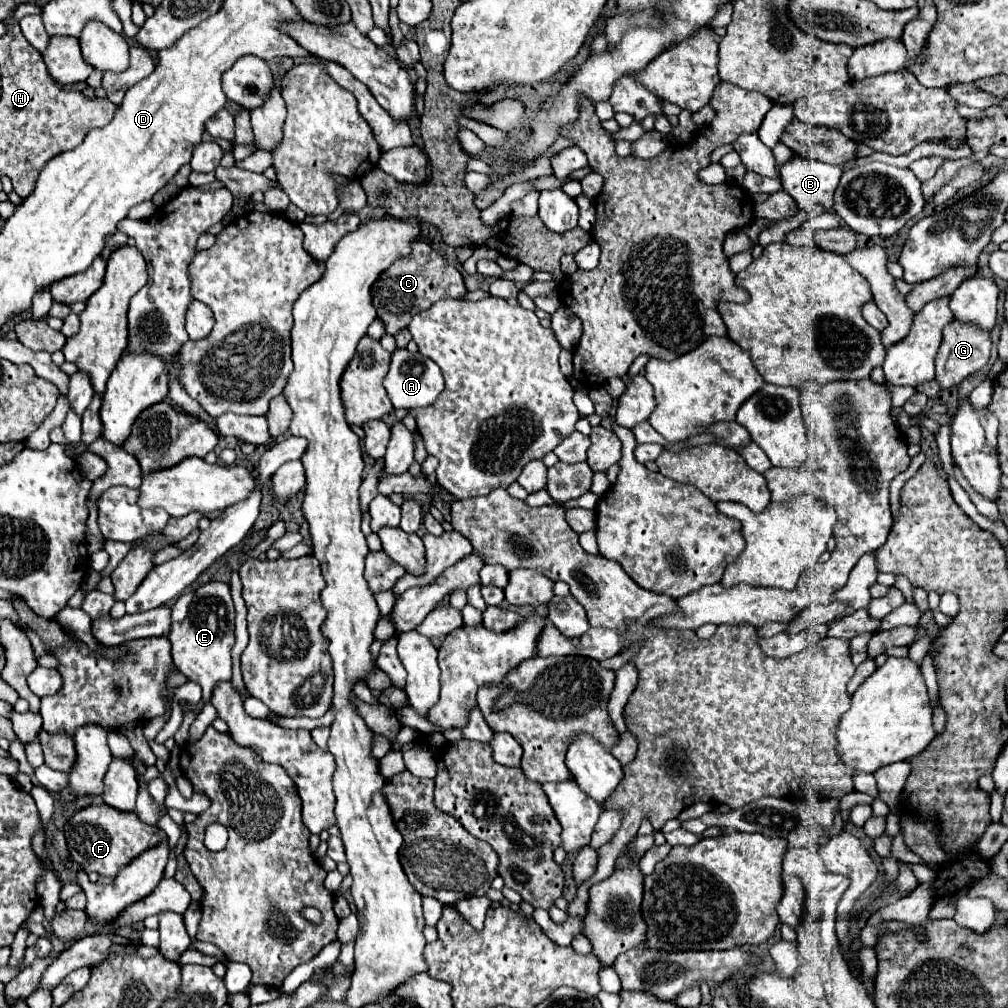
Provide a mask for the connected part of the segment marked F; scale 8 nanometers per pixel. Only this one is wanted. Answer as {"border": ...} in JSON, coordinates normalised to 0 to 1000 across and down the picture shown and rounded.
{"border":[[[92,797],[72,807],[66,813],[63,826],[66,832],[66,842],[70,846],[70,852],[78,856],[86,866],[96,864],[98,868],[106,870],[116,870],[116,866],[124,858],[128,858],[130,852],[134,852],[140,844],[150,842],[164,830],[154,820],[140,816],[134,807],[116,805],[104,797]]]}

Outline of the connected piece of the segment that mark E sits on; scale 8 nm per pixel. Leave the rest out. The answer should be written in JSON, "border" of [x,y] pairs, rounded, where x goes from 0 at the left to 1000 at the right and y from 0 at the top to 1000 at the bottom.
{"border":[[[207,576],[193,584],[188,608],[180,618],[170,620],[170,652],[174,662],[188,674],[201,682],[201,697],[207,697],[209,684],[217,676],[229,676],[229,642],[233,638],[233,602],[227,580]]]}

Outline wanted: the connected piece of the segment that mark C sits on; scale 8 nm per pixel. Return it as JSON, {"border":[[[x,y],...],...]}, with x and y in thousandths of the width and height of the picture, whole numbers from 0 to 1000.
{"border":[[[420,239],[410,241],[410,249],[402,257],[394,257],[370,283],[370,303],[374,307],[374,314],[382,320],[386,332],[402,326],[410,316],[410,311],[422,309],[436,297],[457,297],[463,291],[457,271],[443,263],[443,259],[428,247],[428,243]]]}

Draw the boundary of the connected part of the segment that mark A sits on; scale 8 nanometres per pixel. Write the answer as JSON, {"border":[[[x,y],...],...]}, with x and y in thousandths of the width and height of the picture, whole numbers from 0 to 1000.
{"border":[[[394,346],[390,350],[388,364],[386,364],[386,370],[382,372],[380,382],[384,386],[384,392],[390,400],[390,404],[400,404],[400,406],[424,404],[439,388],[439,372],[438,372],[436,364],[428,356],[420,354],[418,350],[406,350],[404,346]]]}

